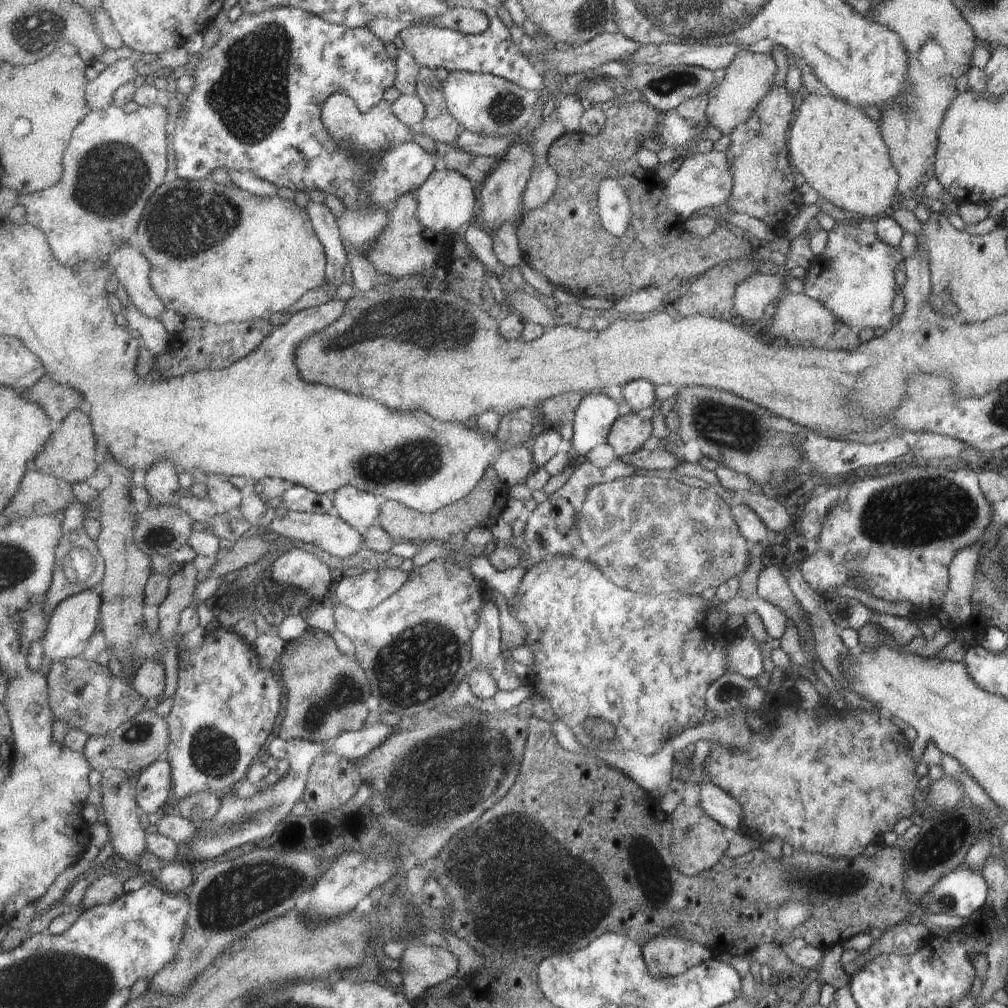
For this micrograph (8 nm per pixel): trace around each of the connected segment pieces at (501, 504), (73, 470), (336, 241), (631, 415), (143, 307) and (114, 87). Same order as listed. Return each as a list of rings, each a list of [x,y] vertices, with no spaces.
[[[490,466],[483,480],[471,491],[471,494],[459,502],[434,513],[422,513],[389,500],[381,507],[379,522],[380,526],[397,541],[428,543],[430,540],[443,540],[444,544],[450,547],[466,547],[469,532],[475,527],[491,528],[504,514],[510,497],[510,485],[501,480],[494,466]]]
[[[86,408],[72,410],[68,418],[62,422],[61,427],[52,434],[52,439],[48,444],[49,448],[45,448],[45,452],[41,456],[37,456],[38,472],[64,478],[71,484],[86,482],[88,478],[96,474],[96,470],[99,468],[97,438]]]
[[[311,201],[307,207],[307,212],[310,214],[312,225],[316,229],[320,241],[324,244],[328,256],[327,288],[332,294],[332,299],[336,299],[337,290],[341,288],[341,284],[344,282],[343,270],[347,264],[350,264],[340,226],[333,211],[326,204]]]
[[[635,412],[621,413],[608,436],[618,456],[632,455],[640,451],[653,434],[651,419],[642,418]]]
[[[131,242],[124,243],[114,252],[109,264],[127,292],[131,305],[152,319],[158,319],[165,312],[166,306],[152,289],[151,263]]]
[[[119,59],[107,66],[87,85],[86,99],[92,111],[103,110],[114,104],[114,96],[123,85],[135,82],[137,70],[133,59]]]

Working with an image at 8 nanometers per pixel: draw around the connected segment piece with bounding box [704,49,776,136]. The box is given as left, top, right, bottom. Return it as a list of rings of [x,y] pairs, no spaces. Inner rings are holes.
[[[743,49],[737,52],[724,71],[721,82],[707,92],[704,116],[706,122],[713,125],[722,135],[729,136],[737,125],[748,120],[757,103],[769,92],[776,66],[771,56]]]

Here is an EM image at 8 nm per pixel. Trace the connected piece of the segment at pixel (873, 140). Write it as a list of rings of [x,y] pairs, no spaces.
[[[820,90],[809,93],[806,98],[798,99],[793,112],[795,118],[789,128],[786,149],[795,168],[820,197],[829,201],[840,210],[849,210],[861,216],[875,216],[888,206],[894,207],[897,199],[897,171],[891,164],[885,143],[881,138],[880,128],[862,109],[852,107],[829,92]]]

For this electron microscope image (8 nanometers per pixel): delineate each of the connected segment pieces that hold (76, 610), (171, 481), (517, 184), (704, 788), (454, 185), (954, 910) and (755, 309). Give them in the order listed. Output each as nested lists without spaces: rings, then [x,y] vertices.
[[[93,589],[73,591],[56,606],[50,616],[48,631],[41,642],[44,654],[50,658],[51,662],[82,656],[92,636],[96,634],[97,620],[101,616],[101,605],[101,591]]]
[[[157,461],[144,476],[144,488],[151,495],[149,506],[171,506],[173,494],[181,488],[176,466],[172,461]]]
[[[515,142],[509,148],[480,190],[480,225],[483,228],[489,232],[494,232],[497,227],[500,228],[503,223],[512,221],[522,213],[524,192],[537,162],[536,152],[530,144]]]
[[[711,782],[697,785],[699,786],[699,801],[697,804],[714,821],[717,821],[717,824],[722,825],[727,833],[738,832],[739,822],[742,820],[740,804],[737,804],[737,801],[733,800],[730,794],[723,792]]]
[[[443,165],[433,171],[427,182],[421,185],[421,188],[415,193],[418,200],[417,218],[419,222],[444,235],[455,237],[461,235],[463,229],[468,227],[473,221],[475,215],[475,192],[473,192],[473,183],[468,177],[453,169],[447,169]]]
[[[965,864],[959,865],[947,874],[940,876],[935,884],[926,892],[922,902],[918,906],[924,906],[929,914],[945,914],[945,916],[959,916],[968,918],[984,908],[986,904],[987,887],[978,870],[970,869]]]
[[[759,271],[749,273],[732,294],[732,313],[745,321],[761,323],[765,305],[769,302],[776,304],[783,292],[786,292],[784,278],[779,275],[762,275]]]

